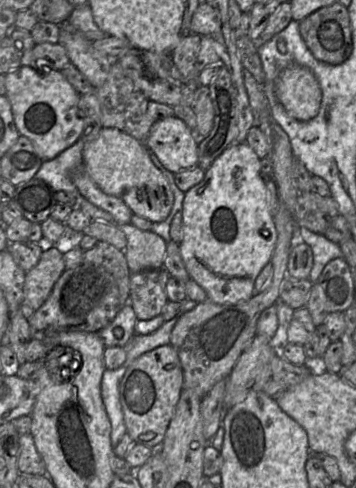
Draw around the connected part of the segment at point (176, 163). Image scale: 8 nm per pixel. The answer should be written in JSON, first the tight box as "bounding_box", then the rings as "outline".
{"bounding_box":[146,116,198,174],"outline":[[[176,116],[157,120],[151,126],[146,147],[174,174],[198,165],[198,143],[193,131]]]}

